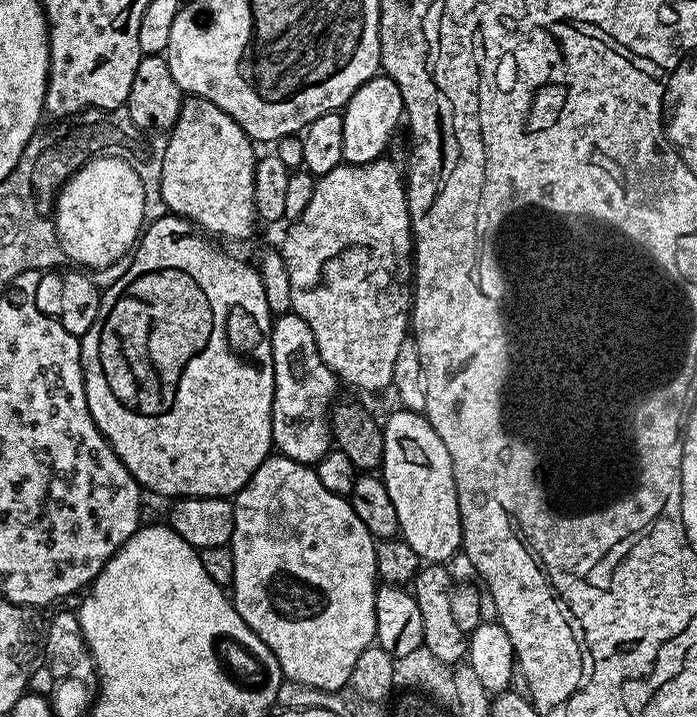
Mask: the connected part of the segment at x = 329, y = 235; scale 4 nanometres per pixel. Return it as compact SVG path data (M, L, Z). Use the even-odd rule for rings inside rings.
M377 158L369 164L354 165L341 163L340 167L330 170L326 175L315 181L316 189L308 200L308 205L300 212L300 217L288 228L284 236L285 248L282 255L288 262L288 273L290 274L290 307L295 315L301 316L310 326L314 334L314 342L318 346L318 354L322 362L332 372L335 372L341 381L353 384L364 392L380 392L384 387L392 384L394 374L394 362L402 350L402 342L410 332L410 305L413 301L413 240L409 228L408 204L396 204L391 208L388 204L376 204L376 200L400 200L404 196L404 184L400 181L400 172L384 158Z

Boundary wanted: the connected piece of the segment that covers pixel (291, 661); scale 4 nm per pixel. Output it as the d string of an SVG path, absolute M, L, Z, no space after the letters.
M279 454L269 455L262 462L255 474L248 480L248 485L241 488L234 497L234 534L230 551L232 553L232 588L230 599L236 605L236 612L256 631L261 645L274 657L275 663L282 666L284 676L322 691L338 691L347 689L352 679L352 671L365 648L369 647L369 633L376 626L376 610L378 607L378 573L376 571L376 545L370 530L363 524L361 518L352 508L351 499L334 494L322 486L315 467L294 462L288 456Z

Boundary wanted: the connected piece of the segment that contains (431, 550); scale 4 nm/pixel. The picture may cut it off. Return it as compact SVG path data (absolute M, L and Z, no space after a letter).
M399 410L387 421L383 421L384 429L384 464L396 464L393 468L385 467L382 479L389 491L390 501L394 504L399 520L402 539L420 556L421 561L429 565L443 565L462 548L462 529L460 527L460 511L456 497L456 479L450 462L450 454L446 446L442 446L442 438L434 434L434 426L430 426L428 417L419 412Z

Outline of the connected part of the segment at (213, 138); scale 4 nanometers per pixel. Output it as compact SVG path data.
M185 95L176 124L167 133L166 140L168 145L160 160L160 190L166 194L167 211L191 220L209 237L250 239L258 223L254 202L258 152L252 149L252 137L244 133L230 114L218 110L214 102Z

